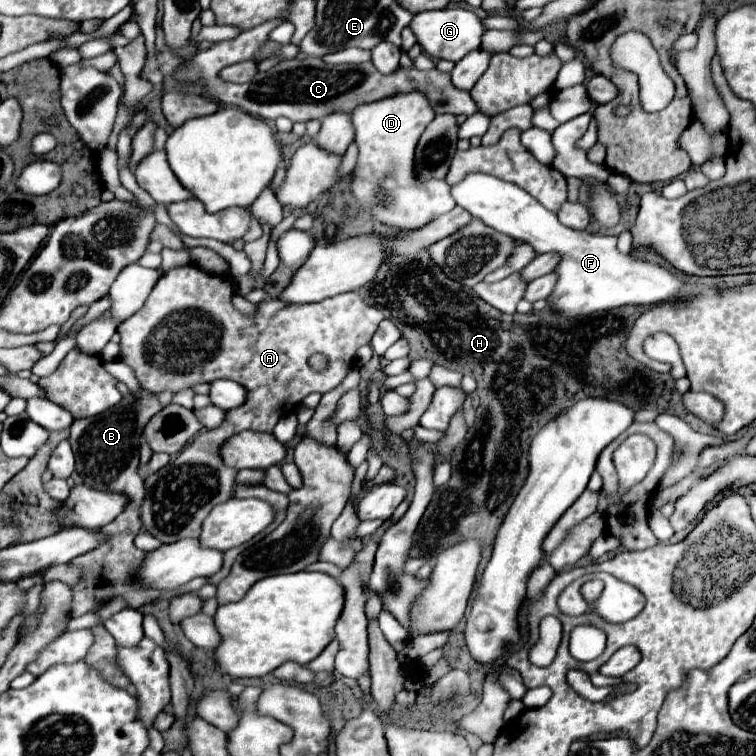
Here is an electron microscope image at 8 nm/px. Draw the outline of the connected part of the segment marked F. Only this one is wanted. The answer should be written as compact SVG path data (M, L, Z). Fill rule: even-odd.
M470 173L464 181L452 187L452 197L472 217L478 217L488 227L528 243L536 253L558 253L560 263L554 269L558 275L556 287L546 299L564 319L586 317L596 311L610 311L622 305L658 305L678 297L682 281L656 263L624 255L616 249L616 237L576 231L562 225L552 211L540 205L530 193L508 181L486 173Z

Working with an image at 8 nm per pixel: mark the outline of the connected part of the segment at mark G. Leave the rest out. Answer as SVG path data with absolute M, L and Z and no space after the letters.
M454 7L454 9L440 9L440 11L422 11L416 13L410 29L414 31L418 43L424 47L424 51L430 57L436 59L448 59L448 61L460 61L464 55L468 55L470 51L480 49L482 43L482 35L484 35L484 25L482 19L468 9L462 7Z

